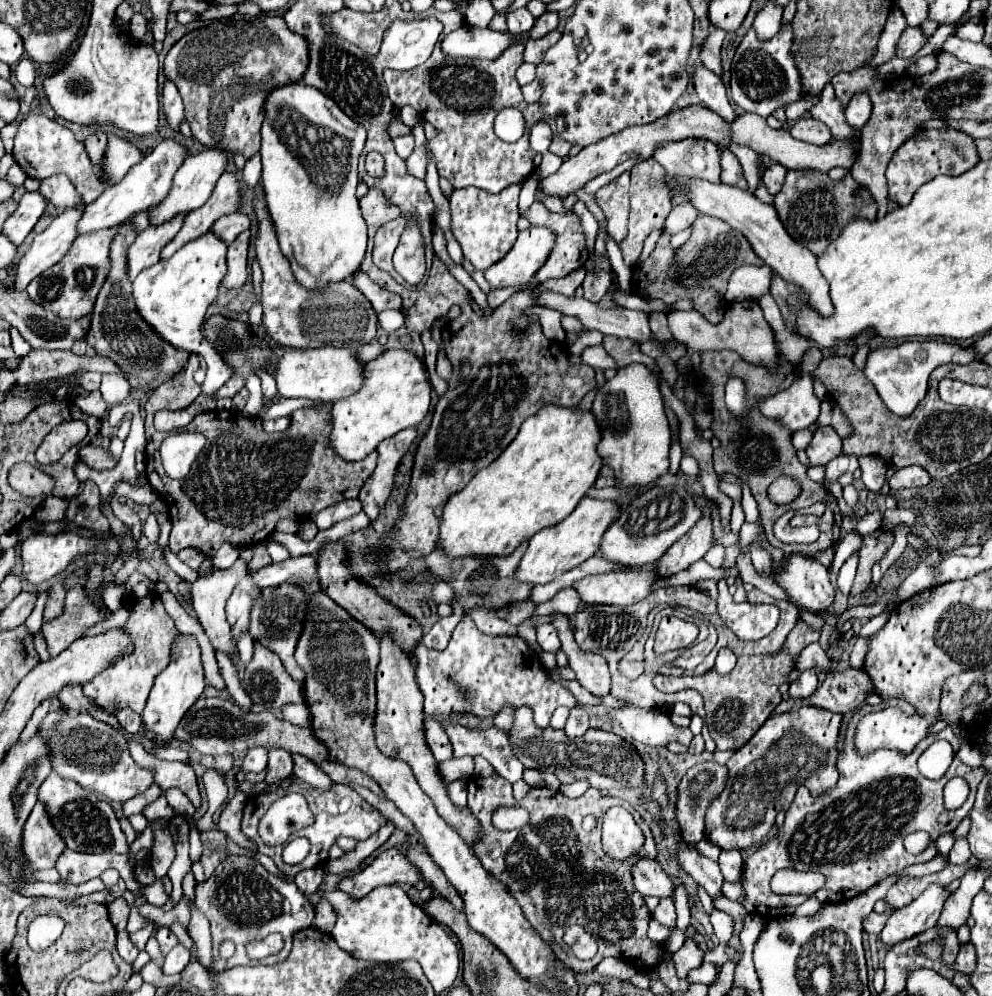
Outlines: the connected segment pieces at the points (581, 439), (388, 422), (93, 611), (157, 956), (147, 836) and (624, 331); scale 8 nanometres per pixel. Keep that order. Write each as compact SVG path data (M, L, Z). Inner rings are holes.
M545 405L537 415L525 419L517 437L491 465L477 471L477 475L465 489L449 497L441 515L437 547L443 549L445 555L451 559L507 557L537 531L561 523L567 515L571 515L571 511L585 497L585 491L593 487L599 475L601 457L595 451L597 439L601 437L597 431L597 423L593 423L591 411Z
M387 349L377 359L363 365L363 385L357 393L347 399L333 401L331 405L331 433L327 445L339 455L343 461L361 461L365 455L375 451L375 447L395 433L415 427L423 421L431 405L431 385L427 383L425 365L415 357L415 353L407 349Z
M76 585L67 590L65 598L65 613L59 619L43 623L41 631L47 639L49 653L55 657L65 647L69 647L77 637L83 635L89 627L97 621L107 619L111 613L101 613L89 599L87 599L85 586ZM83 603L83 605L79 605Z
M155 936L149 938L145 946L145 951L151 955L151 959L155 959L158 966L162 968L165 957L161 953L159 943Z
M147 827L145 833L141 833L137 837L137 841L131 845L131 855L133 855L131 861L135 863L135 855L137 855L139 849L151 849L151 847L153 847L153 831L151 831L151 827Z
M541 291L535 301L537 301L537 305L547 307L547 309L555 309L555 311L559 311L561 315L577 317L577 319L583 323L583 327L587 327L587 329L597 329L597 331L601 331L603 335L627 337L627 339L633 339L633 341L639 341L639 343L645 343L645 341L651 337L651 329L649 329L649 323L647 323L647 315L645 315L643 311L629 311L629 309L621 309L621 307L605 309L605 307L599 307L597 303L591 303L591 301L587 301L587 299L565 297L565 295L561 295L561 293L553 293L553 291Z

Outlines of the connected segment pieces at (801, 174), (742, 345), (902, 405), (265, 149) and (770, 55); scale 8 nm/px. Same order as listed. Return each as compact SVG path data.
M813 169L787 171L783 189L775 195L775 209L787 233L797 243L809 247L809 251L815 255L821 255L851 219L863 217L873 221L877 217L877 203L873 201L871 193L851 177L851 173L847 173L841 181L833 181L829 175Z
M755 299L729 305L725 319L719 325L709 325L709 321L705 321L699 311L671 311L667 315L667 321L669 321L669 329L671 329L673 337L677 339L677 343L685 345L689 353L701 353L707 349L709 351L731 349L731 351L737 351L741 355L741 359L745 359L747 363L755 363L765 369L769 367L769 371L777 369L779 353L775 347L773 329L765 321L763 311Z
M905 341L899 347L883 347L867 357L865 377L877 387L877 393L885 401L885 405L899 417L907 417L915 411L915 407L923 401L927 393L927 381L933 369L945 363L971 363L975 361L973 347L959 347L945 341Z
M301 81L269 91L263 111L263 143L259 151L263 161L261 181L271 219L277 227L281 251L291 263L295 279L307 289L325 287L329 281L349 279L361 267L367 249L367 227L355 197L357 161L367 137L365 127L349 119L333 99Z
M783 25L779 35L767 43L755 37L755 29L749 29L743 43L737 47L731 69L731 93L737 107L743 111L769 117L777 107L789 105L801 99L801 85L797 83L797 67L793 67L793 57L789 55L789 27Z

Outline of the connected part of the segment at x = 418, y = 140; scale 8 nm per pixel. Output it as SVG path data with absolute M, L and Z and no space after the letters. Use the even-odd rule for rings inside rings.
M417 125L413 127L411 131L415 135L415 151L411 153L411 157L407 159L407 167L409 167L409 173L415 175L417 179L425 179L425 169L427 169L427 153L425 153L425 145L427 145L427 139L423 135L423 127Z

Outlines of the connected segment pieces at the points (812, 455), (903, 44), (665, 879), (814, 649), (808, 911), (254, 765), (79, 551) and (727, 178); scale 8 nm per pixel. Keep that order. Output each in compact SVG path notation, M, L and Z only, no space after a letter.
M817 429L813 435L813 443L807 447L807 457L811 465L827 465L841 453L841 437L831 429Z
M907 27L897 43L895 53L897 53L897 57L913 57L925 43L927 43L927 39L923 37L919 27Z
M639 859L631 867L633 885L641 895L653 895L653 897L669 897L673 887L669 875L661 869L661 865L655 859Z
M811 643L807 645L799 657L795 657L793 661L793 667L797 671L805 671L805 669L827 669L831 665L831 659L829 655L821 649L819 643Z
M811 897L811 899L807 899L807 901L795 911L795 915L815 915L815 913L819 913L821 909L823 909L823 903Z
M263 747L249 749L249 751L247 751L247 757L245 757L245 761L243 761L243 769L241 769L239 777L245 775L247 771L253 771L253 773L265 771L265 767L267 767L267 751L265 751Z
M79 533L31 535L21 543L21 575L29 583L43 583L65 571L75 557L95 551L97 545L97 537L83 537Z
M727 149L721 157L721 183L727 183L727 185L737 185L741 189L747 189L747 181L743 177L743 171L741 171L741 165L737 159L733 159L731 151Z

